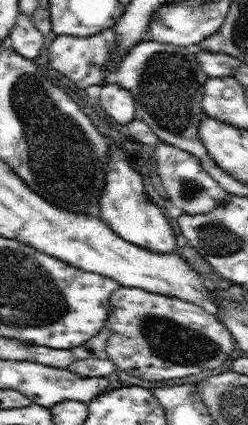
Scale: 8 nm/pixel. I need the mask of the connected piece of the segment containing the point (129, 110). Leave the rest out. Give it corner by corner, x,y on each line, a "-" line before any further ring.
113,80
102,85
99,104
120,124
126,125
136,118
135,102
130,91

